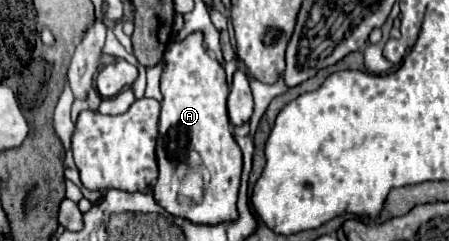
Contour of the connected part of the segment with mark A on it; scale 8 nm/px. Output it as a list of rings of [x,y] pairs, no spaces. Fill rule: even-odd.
[[[190,34],[176,46],[168,46],[164,54],[164,72],[160,88],[164,94],[160,114],[160,134],[156,144],[158,178],[154,182],[152,196],[168,214],[186,218],[192,224],[228,224],[238,220],[236,200],[242,176],[242,150],[234,140],[234,126],[230,124],[226,98],[228,84],[224,68],[202,48],[202,34]],[[194,150],[200,154],[202,166],[210,172],[210,180],[204,182],[204,198],[198,206],[178,208],[178,186],[188,174],[186,154]]]

